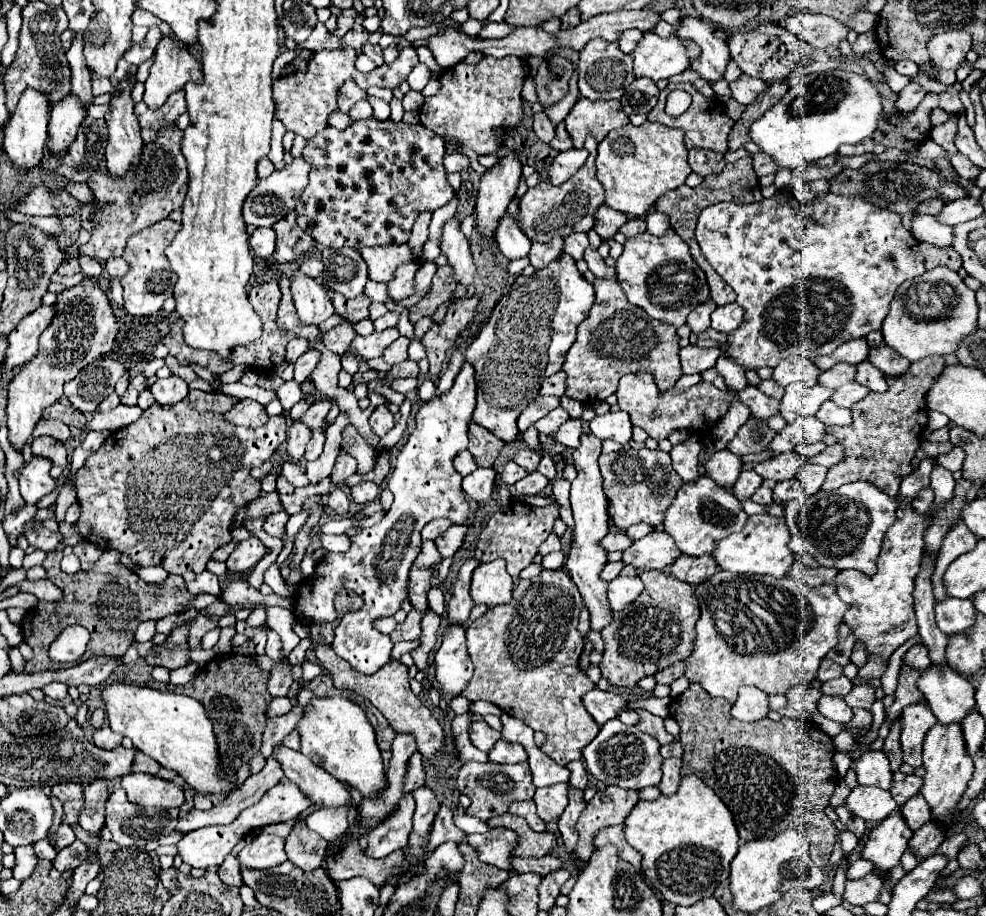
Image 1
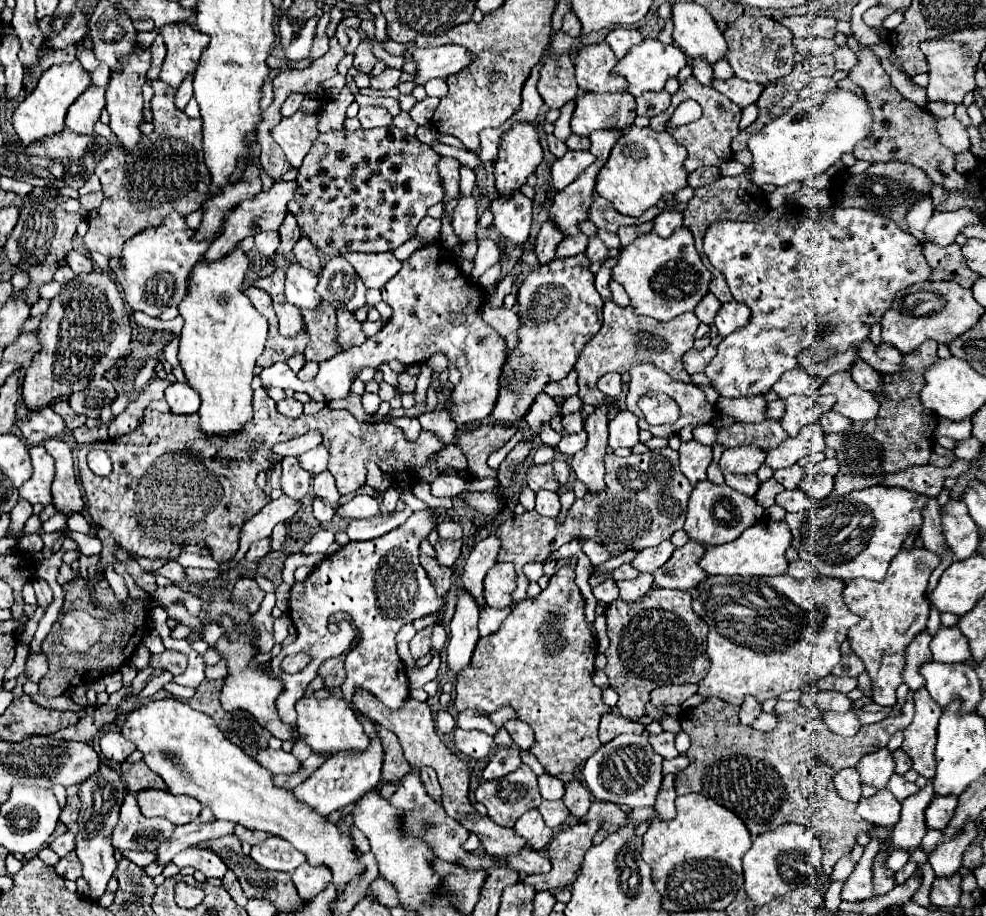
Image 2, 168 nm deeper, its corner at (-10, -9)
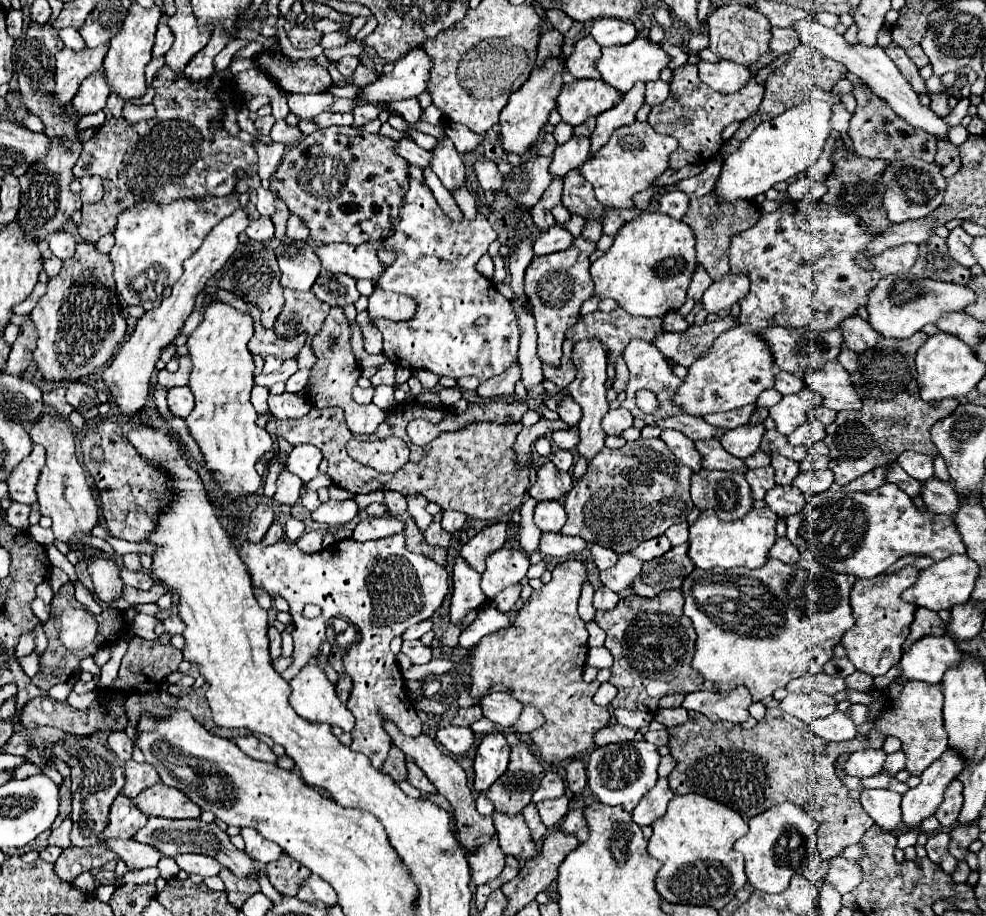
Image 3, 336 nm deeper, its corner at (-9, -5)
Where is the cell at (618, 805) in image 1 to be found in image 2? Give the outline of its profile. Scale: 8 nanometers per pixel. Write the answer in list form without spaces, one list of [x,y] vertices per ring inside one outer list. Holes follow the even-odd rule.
[[[588,821],[560,831],[548,845],[552,871],[548,875],[528,875],[522,881],[534,885],[536,891],[572,885],[572,881],[576,881],[576,873],[580,873],[580,861],[584,861],[584,853],[592,847],[592,837],[598,829],[600,825],[596,825],[596,821]]]

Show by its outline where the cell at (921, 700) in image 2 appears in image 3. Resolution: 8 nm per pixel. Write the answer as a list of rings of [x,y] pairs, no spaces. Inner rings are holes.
[[[907,681],[903,685],[899,697],[883,711],[883,715],[873,723],[873,727],[887,737],[901,739],[901,743],[903,743],[901,749],[907,757],[905,769],[911,775],[921,775],[947,749],[947,733],[943,729],[941,685],[927,685],[923,681]]]

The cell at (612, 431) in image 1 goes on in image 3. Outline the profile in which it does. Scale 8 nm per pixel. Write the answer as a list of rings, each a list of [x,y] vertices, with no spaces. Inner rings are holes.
[[[623,407],[609,409],[603,417],[603,431],[607,435],[621,435],[631,425],[633,425],[633,415]]]

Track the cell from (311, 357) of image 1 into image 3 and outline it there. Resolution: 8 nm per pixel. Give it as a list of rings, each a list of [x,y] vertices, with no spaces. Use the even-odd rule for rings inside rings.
[[[301,369],[301,371],[293,373],[293,375],[285,381],[285,391],[291,391],[291,393],[301,393],[301,391],[305,389],[307,377],[309,377],[309,369]]]

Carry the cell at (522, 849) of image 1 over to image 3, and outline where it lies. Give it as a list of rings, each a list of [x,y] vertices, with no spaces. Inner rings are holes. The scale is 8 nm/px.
[[[387,723],[387,733],[393,739],[393,743],[407,755],[411,757],[429,777],[429,781],[435,785],[435,789],[451,803],[453,807],[453,815],[455,815],[455,825],[457,825],[457,835],[461,845],[465,845],[467,851],[475,851],[479,845],[487,843],[493,835],[495,835],[495,827],[493,827],[493,819],[491,817],[483,817],[477,813],[475,809],[475,799],[467,787],[467,775],[461,769],[459,763],[455,763],[449,755],[445,755],[439,747],[435,747],[433,739],[429,735],[419,735],[419,737],[407,737],[403,735],[399,729],[395,729],[393,723]]]

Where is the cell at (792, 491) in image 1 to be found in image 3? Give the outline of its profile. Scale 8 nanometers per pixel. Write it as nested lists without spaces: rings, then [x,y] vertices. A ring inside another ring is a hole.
[[[793,485],[773,487],[765,493],[765,503],[767,503],[767,509],[777,513],[777,517],[785,519],[789,515],[799,513],[805,507],[805,495]]]

